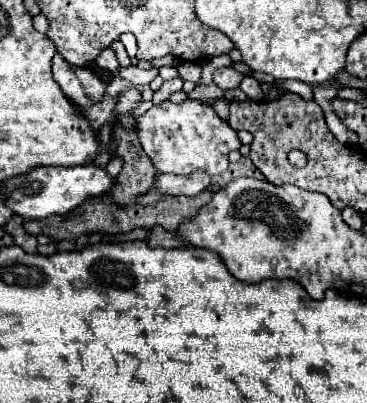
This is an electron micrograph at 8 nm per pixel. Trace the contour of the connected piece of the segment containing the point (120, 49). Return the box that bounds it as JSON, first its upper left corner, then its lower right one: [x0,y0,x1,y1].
[111,40,130,67]

